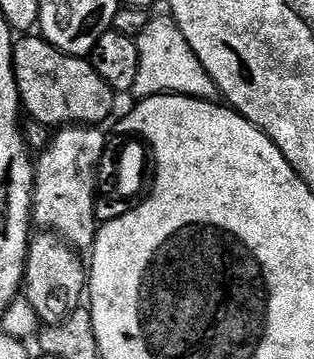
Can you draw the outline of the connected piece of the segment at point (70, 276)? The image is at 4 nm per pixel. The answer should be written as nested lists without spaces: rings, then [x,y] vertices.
[[[41,233],[29,244],[29,259],[25,262],[25,282],[23,287],[24,298],[37,310],[37,318],[42,324],[52,325],[63,323],[74,311],[82,306],[87,295],[87,267],[81,264],[81,259],[70,244],[66,243],[56,233]]]

